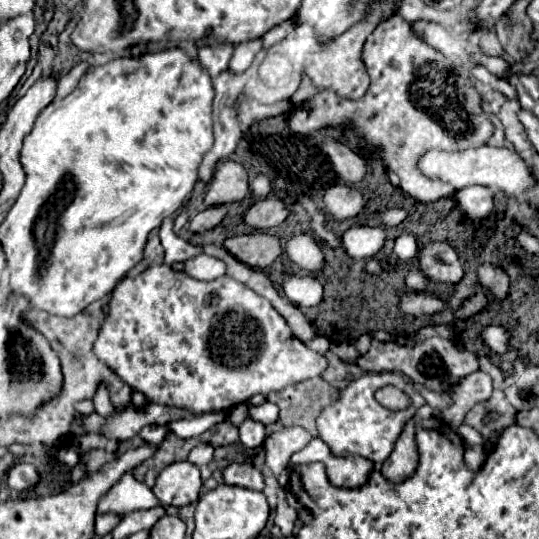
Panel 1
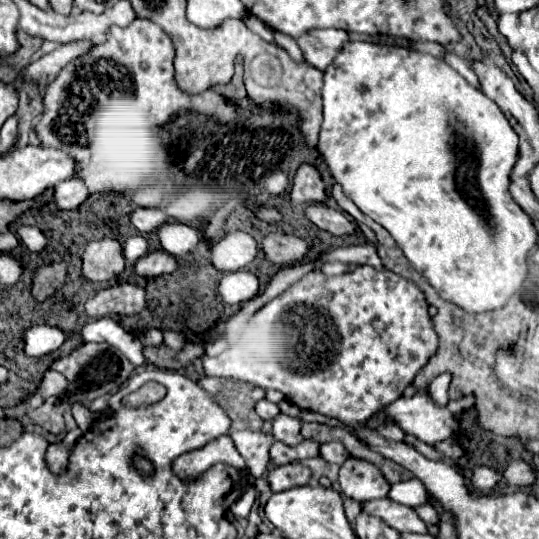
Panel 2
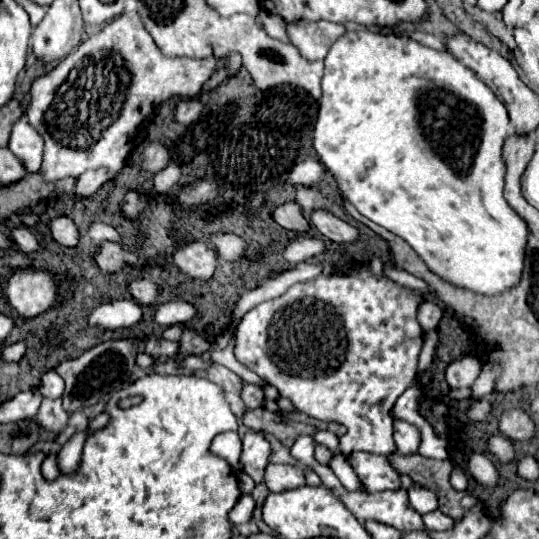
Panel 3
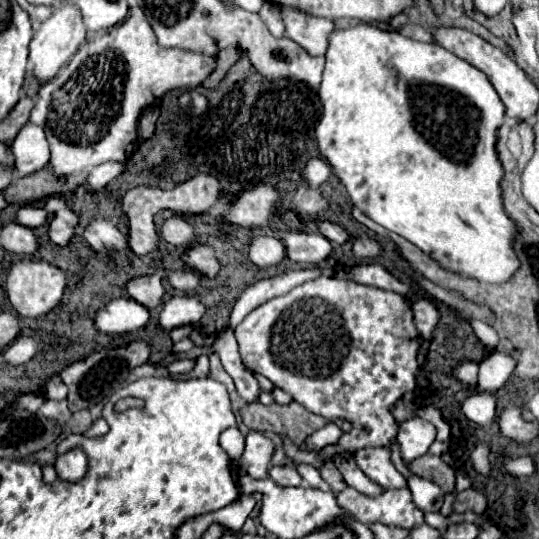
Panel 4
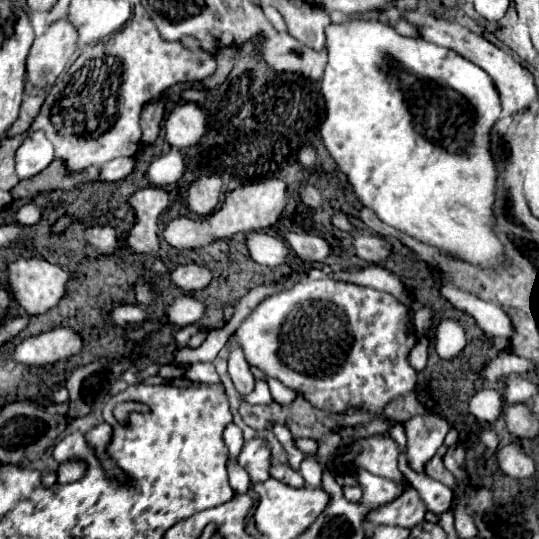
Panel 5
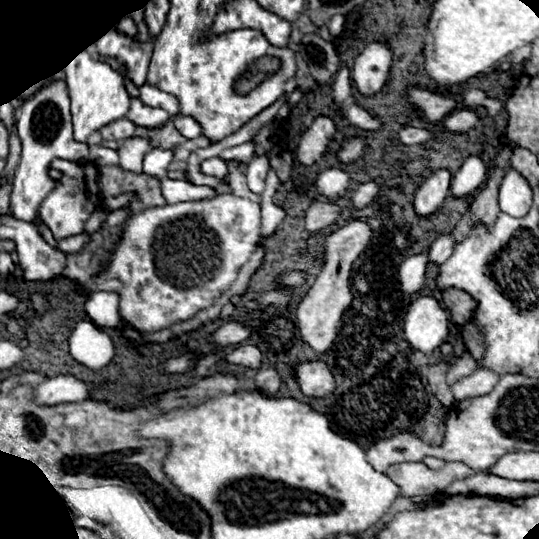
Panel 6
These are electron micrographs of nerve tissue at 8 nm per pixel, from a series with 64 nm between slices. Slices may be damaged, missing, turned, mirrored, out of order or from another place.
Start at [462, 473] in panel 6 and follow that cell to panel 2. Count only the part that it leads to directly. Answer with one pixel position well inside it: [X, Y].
[319, 47]

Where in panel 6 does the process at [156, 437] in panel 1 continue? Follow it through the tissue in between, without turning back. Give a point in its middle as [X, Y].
[39, 260]

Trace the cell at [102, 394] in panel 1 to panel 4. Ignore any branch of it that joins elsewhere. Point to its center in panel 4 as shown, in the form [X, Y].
[469, 372]

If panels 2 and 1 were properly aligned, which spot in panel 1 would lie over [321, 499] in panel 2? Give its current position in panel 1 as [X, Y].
[217, 499]

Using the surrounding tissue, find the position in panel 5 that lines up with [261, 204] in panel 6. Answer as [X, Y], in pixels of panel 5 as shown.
[231, 323]

